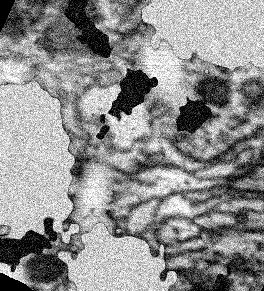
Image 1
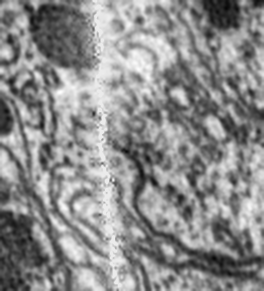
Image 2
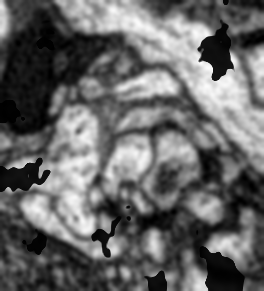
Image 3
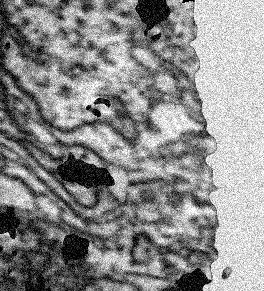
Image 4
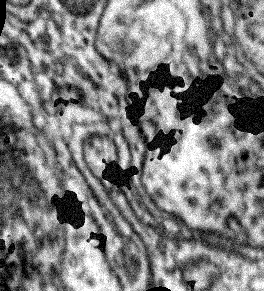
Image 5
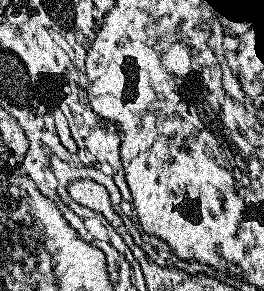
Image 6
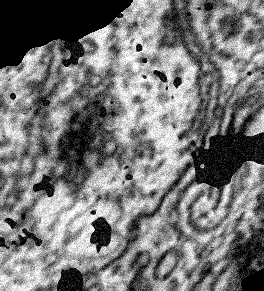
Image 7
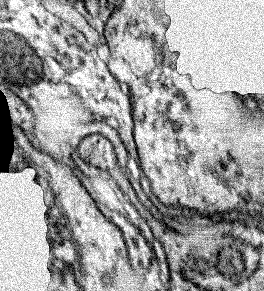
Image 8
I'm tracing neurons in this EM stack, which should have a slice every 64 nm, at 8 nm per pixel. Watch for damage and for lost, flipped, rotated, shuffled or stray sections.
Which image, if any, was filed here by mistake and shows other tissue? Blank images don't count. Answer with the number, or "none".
3

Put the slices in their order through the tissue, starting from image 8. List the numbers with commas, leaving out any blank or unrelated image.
8, 6, 7, 5, 2, 4, 1

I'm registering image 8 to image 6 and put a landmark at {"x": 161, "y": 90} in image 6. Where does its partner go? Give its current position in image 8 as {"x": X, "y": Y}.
{"x": 159, "y": 57}

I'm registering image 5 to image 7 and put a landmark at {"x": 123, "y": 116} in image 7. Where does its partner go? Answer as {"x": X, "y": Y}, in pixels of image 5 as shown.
{"x": 224, "y": 129}

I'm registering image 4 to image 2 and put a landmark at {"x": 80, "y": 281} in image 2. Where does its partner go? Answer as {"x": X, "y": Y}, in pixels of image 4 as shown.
{"x": 17, "y": 197}

